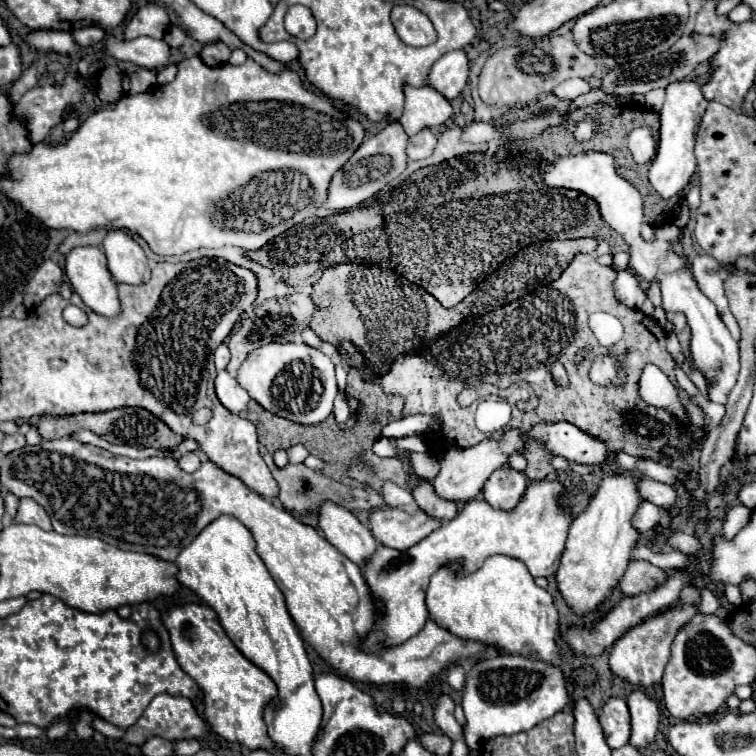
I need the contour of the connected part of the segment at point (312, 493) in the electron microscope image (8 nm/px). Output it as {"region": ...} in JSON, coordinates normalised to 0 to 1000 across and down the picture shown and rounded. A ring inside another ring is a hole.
{"region":[[[349,601],[349,611],[360,622],[360,630],[365,632],[370,643],[370,661],[381,677],[394,677],[394,680],[421,680],[423,669],[429,664],[442,664],[458,675],[497,675],[508,672],[508,661],[500,651],[495,648],[479,648],[479,646],[463,646],[452,638],[444,638],[421,622],[407,622],[402,614],[381,614],[376,619],[368,619],[360,608],[360,601]]]}

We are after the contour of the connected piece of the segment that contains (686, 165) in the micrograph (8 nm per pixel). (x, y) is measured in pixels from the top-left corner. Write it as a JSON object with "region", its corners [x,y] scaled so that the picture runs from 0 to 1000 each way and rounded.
{"region":[[[902,106],[902,108],[889,108],[881,116],[881,135],[878,143],[873,146],[873,188],[870,188],[870,201],[868,209],[862,212],[860,220],[860,243],[862,249],[878,262],[886,265],[892,259],[899,259],[907,243],[913,241],[915,230],[921,228],[921,209],[918,209],[918,185],[921,185],[921,172],[926,167],[926,153],[931,151],[934,132],[926,122],[926,114],[915,106]]]}

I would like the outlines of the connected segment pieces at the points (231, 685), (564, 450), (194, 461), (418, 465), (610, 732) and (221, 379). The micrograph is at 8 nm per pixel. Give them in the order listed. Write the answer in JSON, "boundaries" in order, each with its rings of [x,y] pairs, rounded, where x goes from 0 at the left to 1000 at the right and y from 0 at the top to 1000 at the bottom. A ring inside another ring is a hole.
{"boundaries":[[[[251,796],[217,807],[214,820],[222,831],[233,876],[270,913],[272,952],[278,963],[302,981],[315,981],[331,992],[349,989],[365,995],[347,952],[352,931],[365,921],[365,905],[307,852],[286,810],[272,799]]],[[[738,558],[738,561],[712,561],[696,577],[706,582],[722,585],[722,593],[735,603],[743,603],[754,611],[765,614],[799,614],[812,608],[815,603],[799,593],[799,585],[767,571],[759,561]]],[[[249,598],[243,601],[238,608],[235,608],[235,616],[243,622],[243,624],[259,624],[265,619],[265,603],[259,598]]],[[[540,598],[540,603],[548,616],[548,624],[561,632],[561,635],[574,635],[577,627],[582,624],[582,614],[574,603],[563,603],[563,601],[553,601],[553,598]]],[[[812,921],[807,923],[791,944],[791,955],[796,960],[796,968],[802,974],[802,984],[807,989],[820,989],[825,984],[831,984],[831,974],[833,974],[833,942],[828,934],[828,923]]],[[[299,489],[288,492],[288,497],[283,503],[283,511],[286,511],[288,529],[307,548],[317,548],[323,540],[328,540],[328,532],[331,532],[328,519],[323,519],[323,513],[317,513],[312,500],[307,500]]]]}

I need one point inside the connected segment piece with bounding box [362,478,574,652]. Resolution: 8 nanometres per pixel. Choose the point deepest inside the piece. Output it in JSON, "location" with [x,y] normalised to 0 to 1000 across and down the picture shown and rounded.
{"location":[706,702]}

